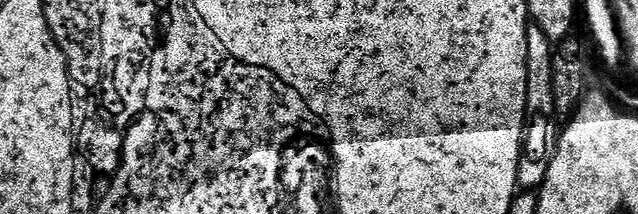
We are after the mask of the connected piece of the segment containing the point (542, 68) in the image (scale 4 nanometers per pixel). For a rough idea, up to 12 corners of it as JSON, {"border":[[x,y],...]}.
{"border":[[526,34],[526,127],[517,185],[539,190],[556,151],[553,41]]}

